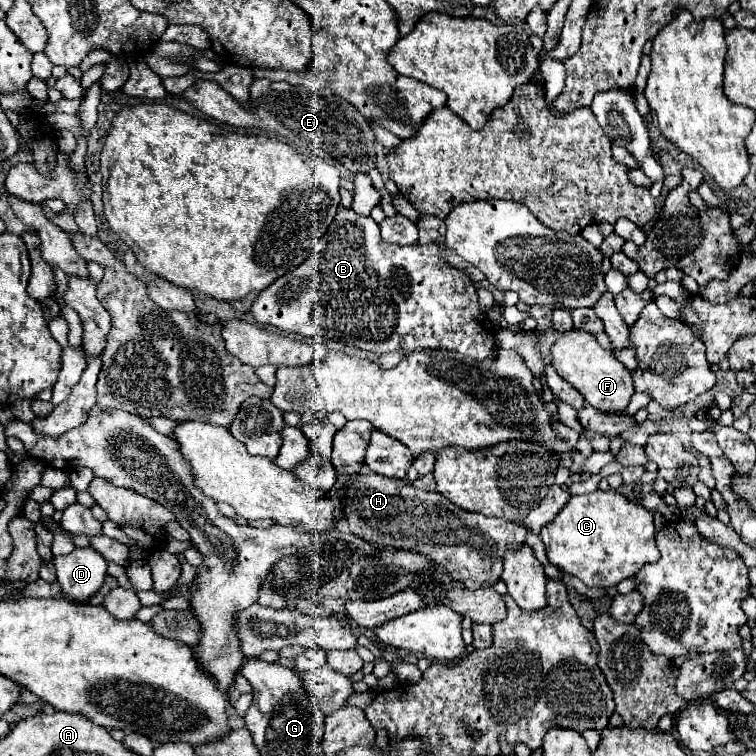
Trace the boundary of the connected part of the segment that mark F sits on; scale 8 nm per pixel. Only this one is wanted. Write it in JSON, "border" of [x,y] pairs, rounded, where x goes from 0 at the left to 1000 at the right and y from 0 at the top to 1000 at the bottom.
{"border":[[[763,434],[742,439],[739,450],[729,460],[729,484],[739,497],[755,505],[784,540],[798,545],[827,542],[835,521],[840,519],[835,492],[829,492],[829,487],[813,474],[813,468],[795,460],[784,442],[769,439]]]}

